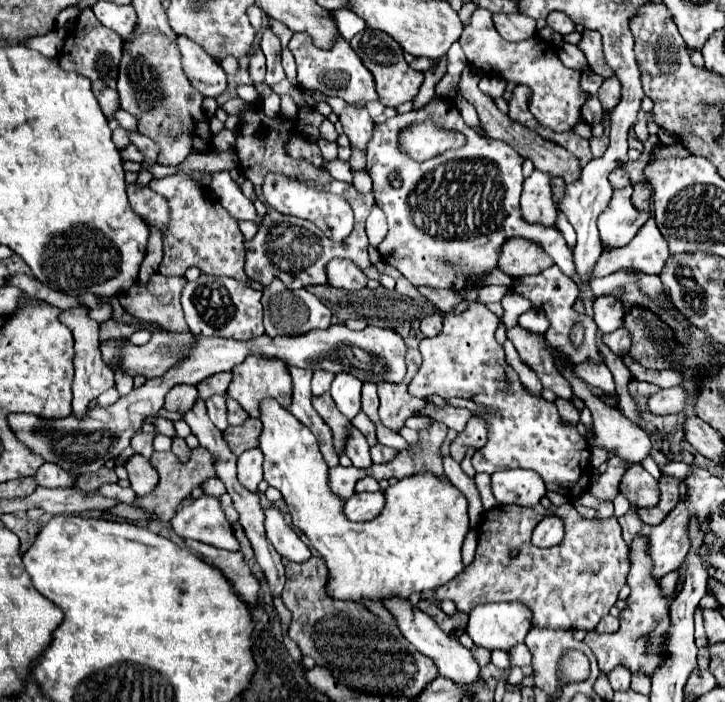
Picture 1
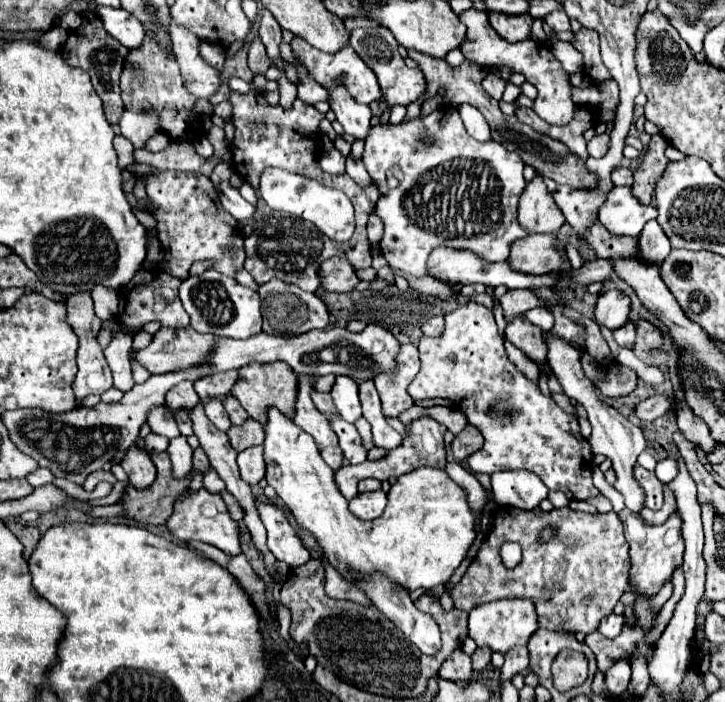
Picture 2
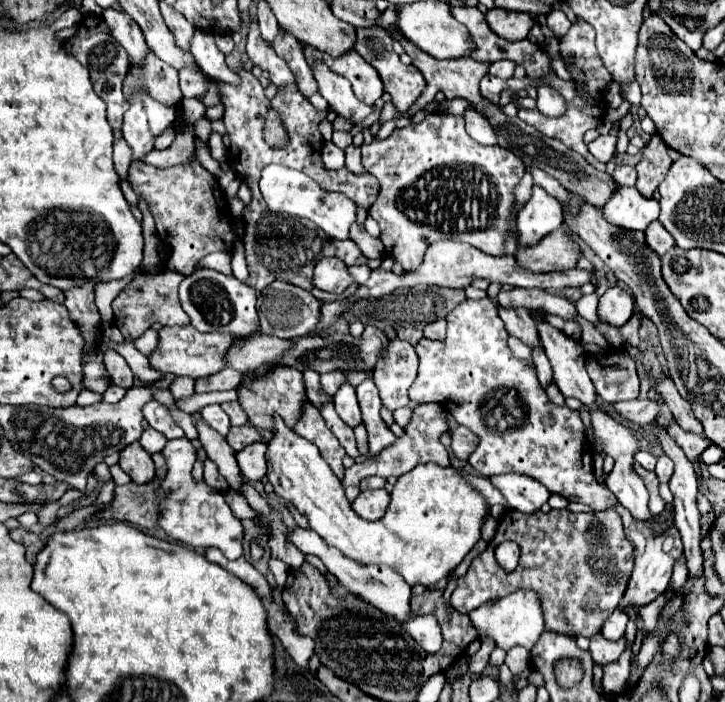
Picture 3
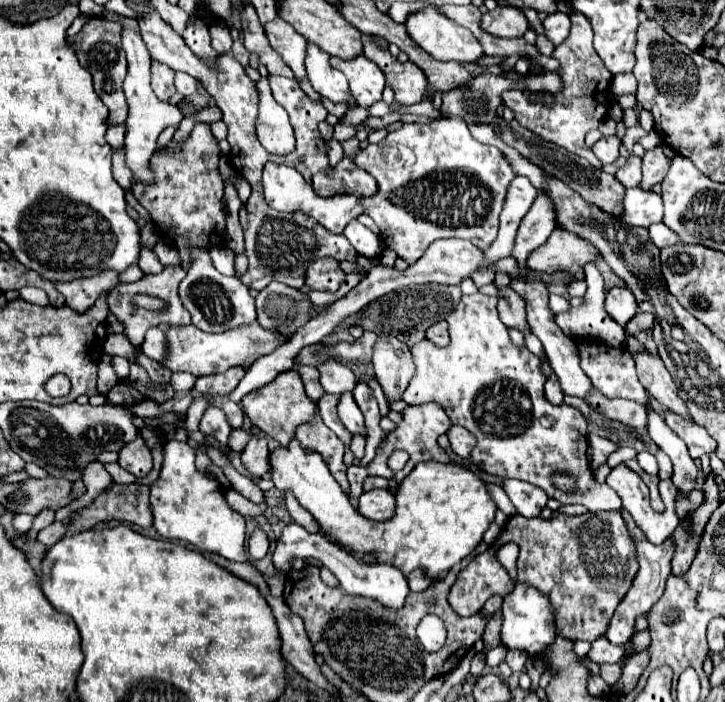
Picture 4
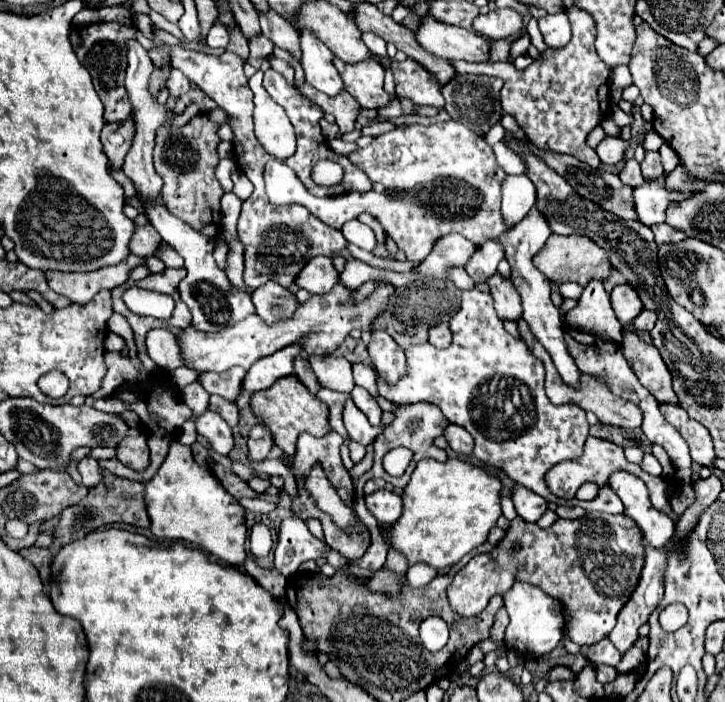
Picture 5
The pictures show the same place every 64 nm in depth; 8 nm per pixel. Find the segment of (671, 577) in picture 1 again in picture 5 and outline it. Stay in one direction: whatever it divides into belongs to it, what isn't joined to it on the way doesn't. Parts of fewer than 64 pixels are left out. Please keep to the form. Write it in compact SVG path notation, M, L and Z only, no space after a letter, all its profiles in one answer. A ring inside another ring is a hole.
M640 636L634 646L622 656L620 663L615 666L618 674L629 673L638 667L640 663L644 662L648 646L649 638Z

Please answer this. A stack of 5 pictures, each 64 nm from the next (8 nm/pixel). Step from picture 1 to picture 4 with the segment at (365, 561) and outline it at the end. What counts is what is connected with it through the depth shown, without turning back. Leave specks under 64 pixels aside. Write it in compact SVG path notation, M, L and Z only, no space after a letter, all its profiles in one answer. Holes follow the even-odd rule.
M296 438L288 448L274 450L270 464L274 486L284 492L292 490L298 502L318 520L322 534L330 534L340 544L350 546L356 558L372 552L380 562L400 568L406 576L414 568L424 568L432 578L440 578L478 546L498 510L488 482L462 464L440 464L434 460L418 464L398 486L396 516L386 522L362 518L346 494L342 494L320 454L304 452Z

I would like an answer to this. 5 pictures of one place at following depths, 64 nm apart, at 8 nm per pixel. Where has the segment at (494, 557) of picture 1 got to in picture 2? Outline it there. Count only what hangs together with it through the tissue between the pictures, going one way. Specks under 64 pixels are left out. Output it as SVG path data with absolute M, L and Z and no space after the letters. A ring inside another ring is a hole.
M504 506L498 508L484 546L450 594L454 606L464 612L500 598L532 598L540 628L590 634L598 628L602 618L612 614L620 596L628 588L628 550L622 522L616 512L586 514L566 506L544 514L540 508L524 512ZM546 528L554 530L554 538L542 542L540 534ZM504 542L518 542L522 546L522 562L512 570L502 566L498 554L498 548Z

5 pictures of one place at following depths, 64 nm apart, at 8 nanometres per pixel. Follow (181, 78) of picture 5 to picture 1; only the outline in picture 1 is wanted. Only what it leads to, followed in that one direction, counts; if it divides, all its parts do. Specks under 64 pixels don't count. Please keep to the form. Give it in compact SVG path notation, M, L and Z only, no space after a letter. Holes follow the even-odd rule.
M176 38L180 56L182 56L182 68L190 80L190 84L202 94L216 98L226 90L226 74L220 64L216 64L210 54L206 54L196 42L190 42L190 38Z

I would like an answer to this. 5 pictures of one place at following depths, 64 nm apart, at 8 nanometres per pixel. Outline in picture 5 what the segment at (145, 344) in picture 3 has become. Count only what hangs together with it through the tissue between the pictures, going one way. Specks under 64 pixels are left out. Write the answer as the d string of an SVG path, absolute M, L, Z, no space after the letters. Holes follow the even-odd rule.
M150 330L146 338L148 356L164 370L176 370L184 364L178 336L170 330Z

